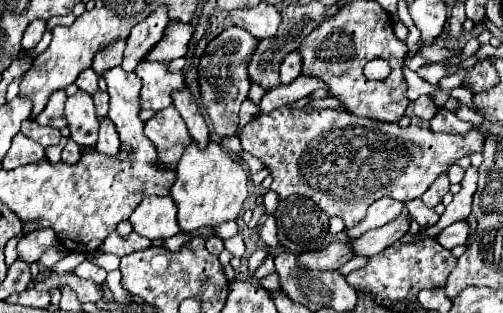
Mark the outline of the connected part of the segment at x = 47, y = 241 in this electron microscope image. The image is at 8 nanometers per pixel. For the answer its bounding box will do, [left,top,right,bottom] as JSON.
[17,229,59,263]

